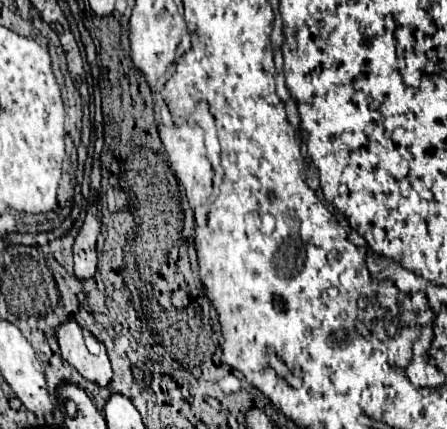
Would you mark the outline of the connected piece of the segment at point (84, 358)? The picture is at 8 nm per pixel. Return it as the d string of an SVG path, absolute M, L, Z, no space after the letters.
M68 319L64 321L58 329L56 329L56 339L58 339L58 345L60 345L60 353L62 357L74 365L88 381L94 381L102 387L106 387L112 379L112 369L110 369L110 359L108 359L108 353L106 353L105 346L99 342L88 330L83 330L76 321Z

